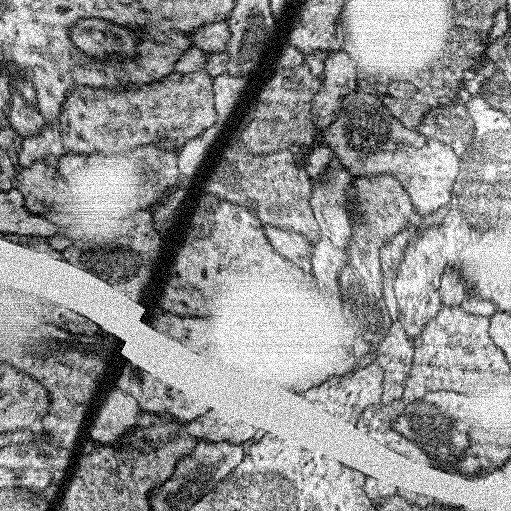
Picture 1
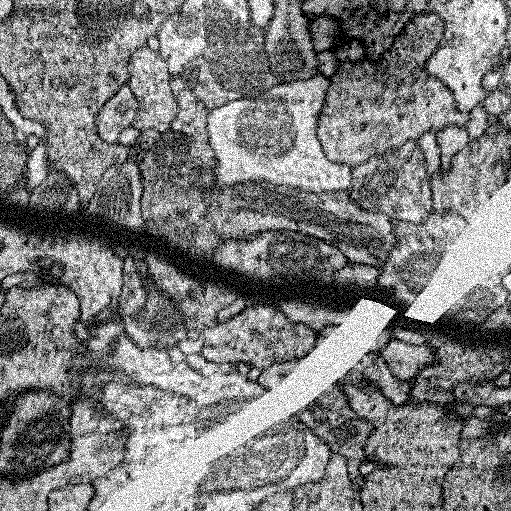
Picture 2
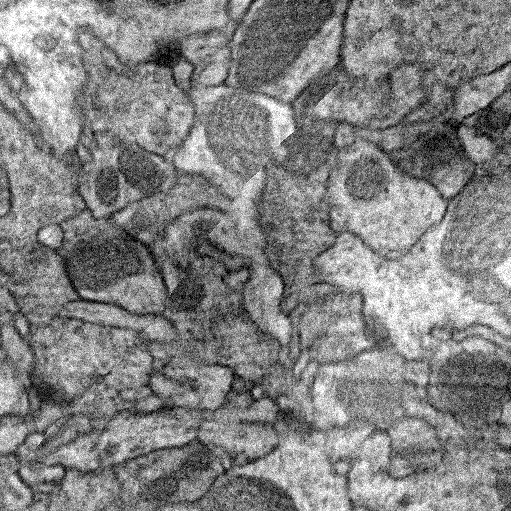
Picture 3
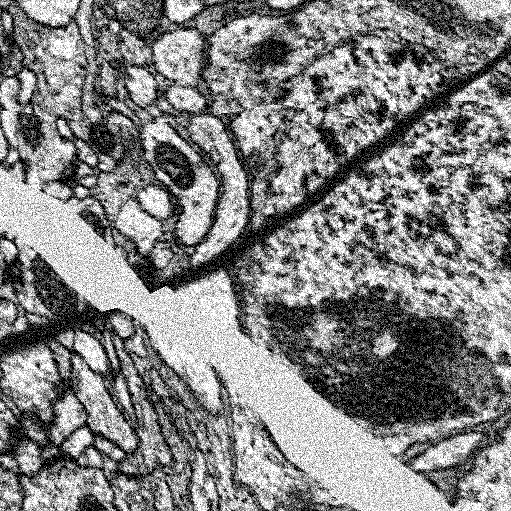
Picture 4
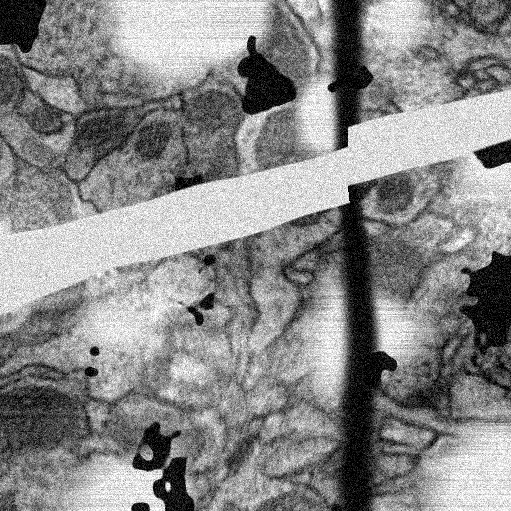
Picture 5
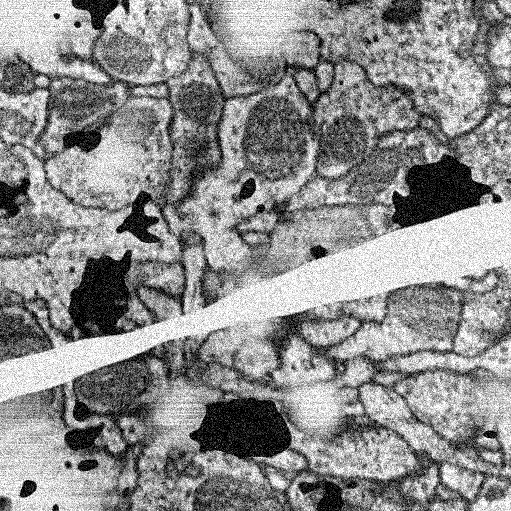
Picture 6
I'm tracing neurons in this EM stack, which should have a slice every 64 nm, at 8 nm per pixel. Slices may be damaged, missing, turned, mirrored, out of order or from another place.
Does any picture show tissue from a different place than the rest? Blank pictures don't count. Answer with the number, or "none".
4

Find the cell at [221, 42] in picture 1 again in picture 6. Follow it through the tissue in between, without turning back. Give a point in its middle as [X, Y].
[301, 50]

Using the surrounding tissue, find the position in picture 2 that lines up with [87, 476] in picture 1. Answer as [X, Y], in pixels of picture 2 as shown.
[412, 421]

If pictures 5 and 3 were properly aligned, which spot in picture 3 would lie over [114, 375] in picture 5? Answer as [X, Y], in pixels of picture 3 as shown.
[408, 332]

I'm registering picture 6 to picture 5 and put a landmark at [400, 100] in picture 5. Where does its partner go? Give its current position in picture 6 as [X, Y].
[443, 116]

